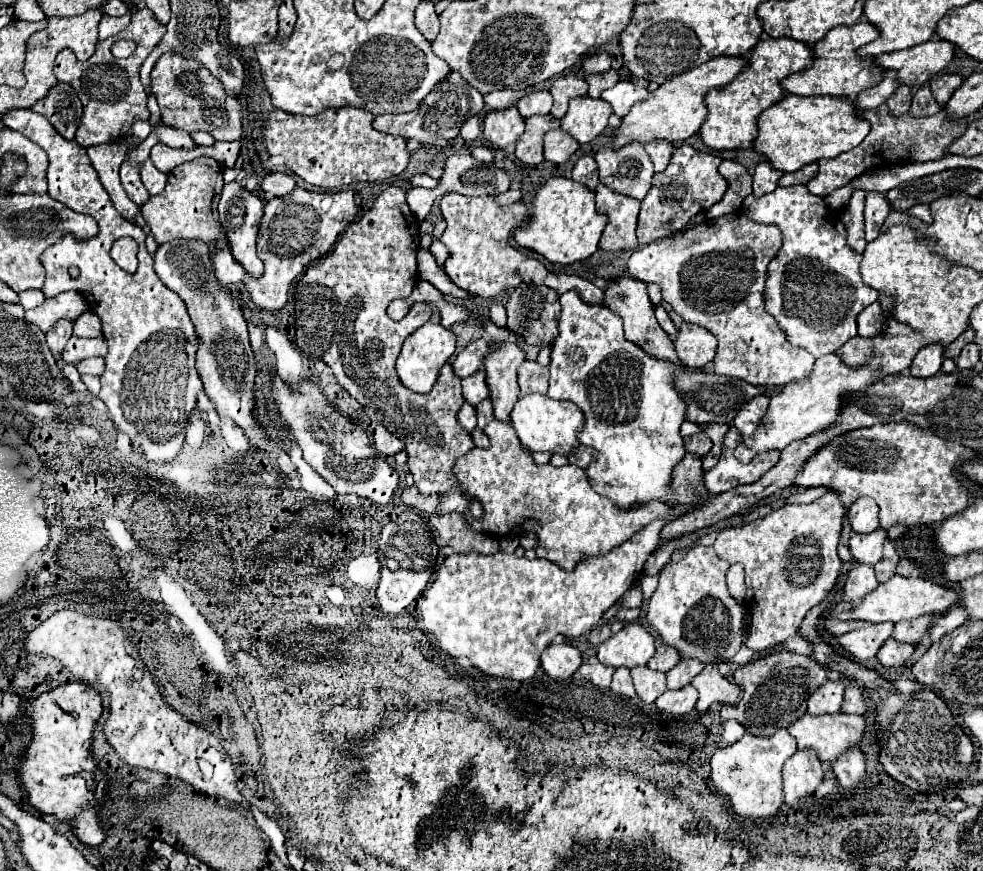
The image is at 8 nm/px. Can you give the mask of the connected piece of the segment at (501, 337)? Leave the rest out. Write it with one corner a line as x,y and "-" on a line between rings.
488,322
488,324
486,324
486,334
492,338
490,342
494,342
494,344
508,342
508,338
510,338
510,332
508,332
508,330
504,330
504,328
498,328
498,326
494,326
492,322

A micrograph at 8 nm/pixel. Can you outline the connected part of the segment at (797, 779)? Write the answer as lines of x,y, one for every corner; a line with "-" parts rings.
798,750
784,764
784,802
788,808
798,808
802,800
810,798
824,780
820,760
814,750

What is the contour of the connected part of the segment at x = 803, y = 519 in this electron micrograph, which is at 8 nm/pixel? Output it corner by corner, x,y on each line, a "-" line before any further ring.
828,490
812,504
792,504
748,526
722,530
714,542
718,558
728,564
740,562
746,572
746,596
742,600
748,612
746,646
754,652
766,652
796,636
806,612
820,604
834,588
842,570
836,552
846,508
836,490

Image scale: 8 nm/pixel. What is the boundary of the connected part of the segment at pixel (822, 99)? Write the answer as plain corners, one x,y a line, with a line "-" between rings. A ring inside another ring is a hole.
786,94
778,104
774,104
764,116
758,118
758,138
754,142
756,152
764,154
778,170
796,172
798,168
818,162
822,158
836,158
842,152
852,150
870,132
870,122
862,118
862,112
848,98
840,96
794,96

